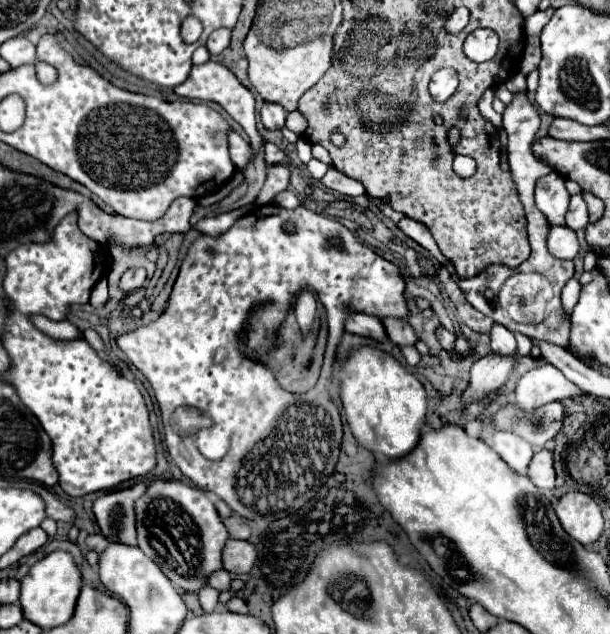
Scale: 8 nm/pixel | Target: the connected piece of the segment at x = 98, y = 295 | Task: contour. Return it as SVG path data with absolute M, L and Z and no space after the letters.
M103 276L102 279L96 283L93 287L89 303L94 306L95 308L99 308L105 305L108 299L108 282L106 276Z

